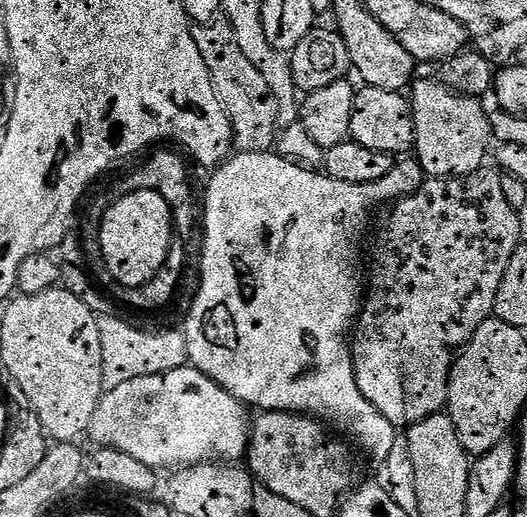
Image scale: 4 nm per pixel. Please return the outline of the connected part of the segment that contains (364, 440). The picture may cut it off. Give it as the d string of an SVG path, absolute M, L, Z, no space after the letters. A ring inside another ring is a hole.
M243 151L241 153L231 154L230 158L211 175L214 176L211 177L210 184L206 187L206 240L202 243L202 280L198 283L198 296L195 297L194 304L191 305L190 312L186 315L186 327L184 326L184 334L188 341L188 357L190 358L190 363L198 371L203 371L203 373L205 373L212 381L216 381L216 385L220 385L228 394L232 397L236 397L238 402L245 405L247 408L253 409L253 407L258 407L257 410L259 412L293 411L295 415L313 417L323 424L329 425L331 428L339 427L344 434L351 435L351 437L354 438L372 458L378 459L378 461L386 460L388 453L392 453L392 445L397 441L399 432L392 425L392 421L388 421L388 417L384 417L384 413L380 413L376 410L372 405L372 401L368 401L364 397L364 393L360 393L360 385L356 385L356 377L354 376L352 332L357 324L358 316L364 302L364 267L362 271L362 267L358 262L362 259L362 234L366 231L366 219L364 216L358 215L358 210L370 209L376 206L377 203L388 203L388 205L390 205L399 199L403 199L404 197L408 197L412 193L419 191L424 182L424 172L421 165L419 165L417 158L399 158L394 164L392 173L388 173L388 177L384 177L380 181L369 183L368 185L352 185L352 181L336 181L331 175L325 174L321 170L311 169L301 163L294 162L293 159L285 159L284 156L269 151L261 151L260 153L248 153L247 151Z

